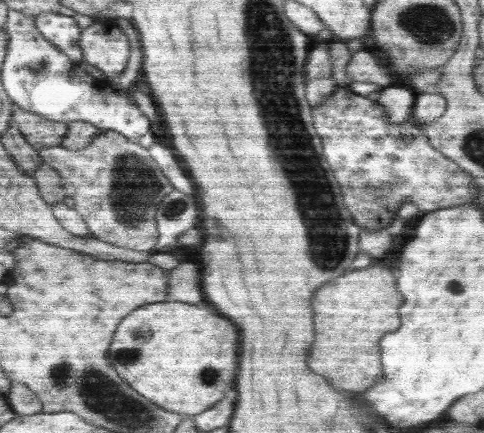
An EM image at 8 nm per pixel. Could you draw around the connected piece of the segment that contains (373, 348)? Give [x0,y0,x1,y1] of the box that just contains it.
[307,265,403,393]

